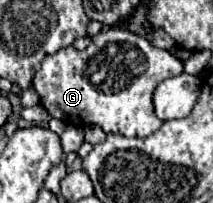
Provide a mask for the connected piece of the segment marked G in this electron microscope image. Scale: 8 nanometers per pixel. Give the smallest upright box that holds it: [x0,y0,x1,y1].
[32,29,182,137]

